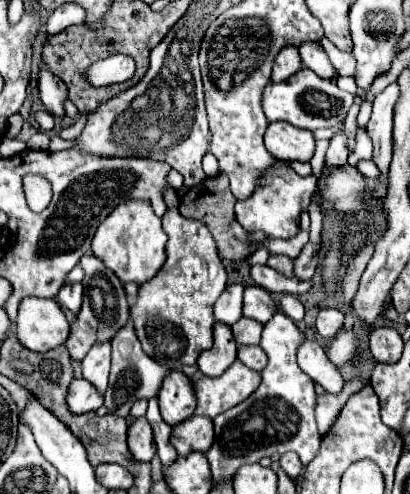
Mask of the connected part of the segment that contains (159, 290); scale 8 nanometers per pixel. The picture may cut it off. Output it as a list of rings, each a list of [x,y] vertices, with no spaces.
[[[168,208],[166,214],[162,216],[162,224],[168,234],[168,244],[166,244],[168,258],[166,258],[164,266],[158,270],[158,274],[140,286],[138,302],[130,308],[130,316],[136,326],[136,334],[138,334],[138,340],[144,348],[144,352],[152,360],[158,360],[158,364],[162,364],[170,370],[176,370],[186,364],[196,364],[200,352],[204,352],[212,346],[212,326],[214,326],[212,308],[214,308],[214,302],[218,300],[218,296],[226,288],[226,270],[224,270],[222,260],[218,258],[214,238],[202,222],[186,220],[180,216],[180,212],[176,208]]]

